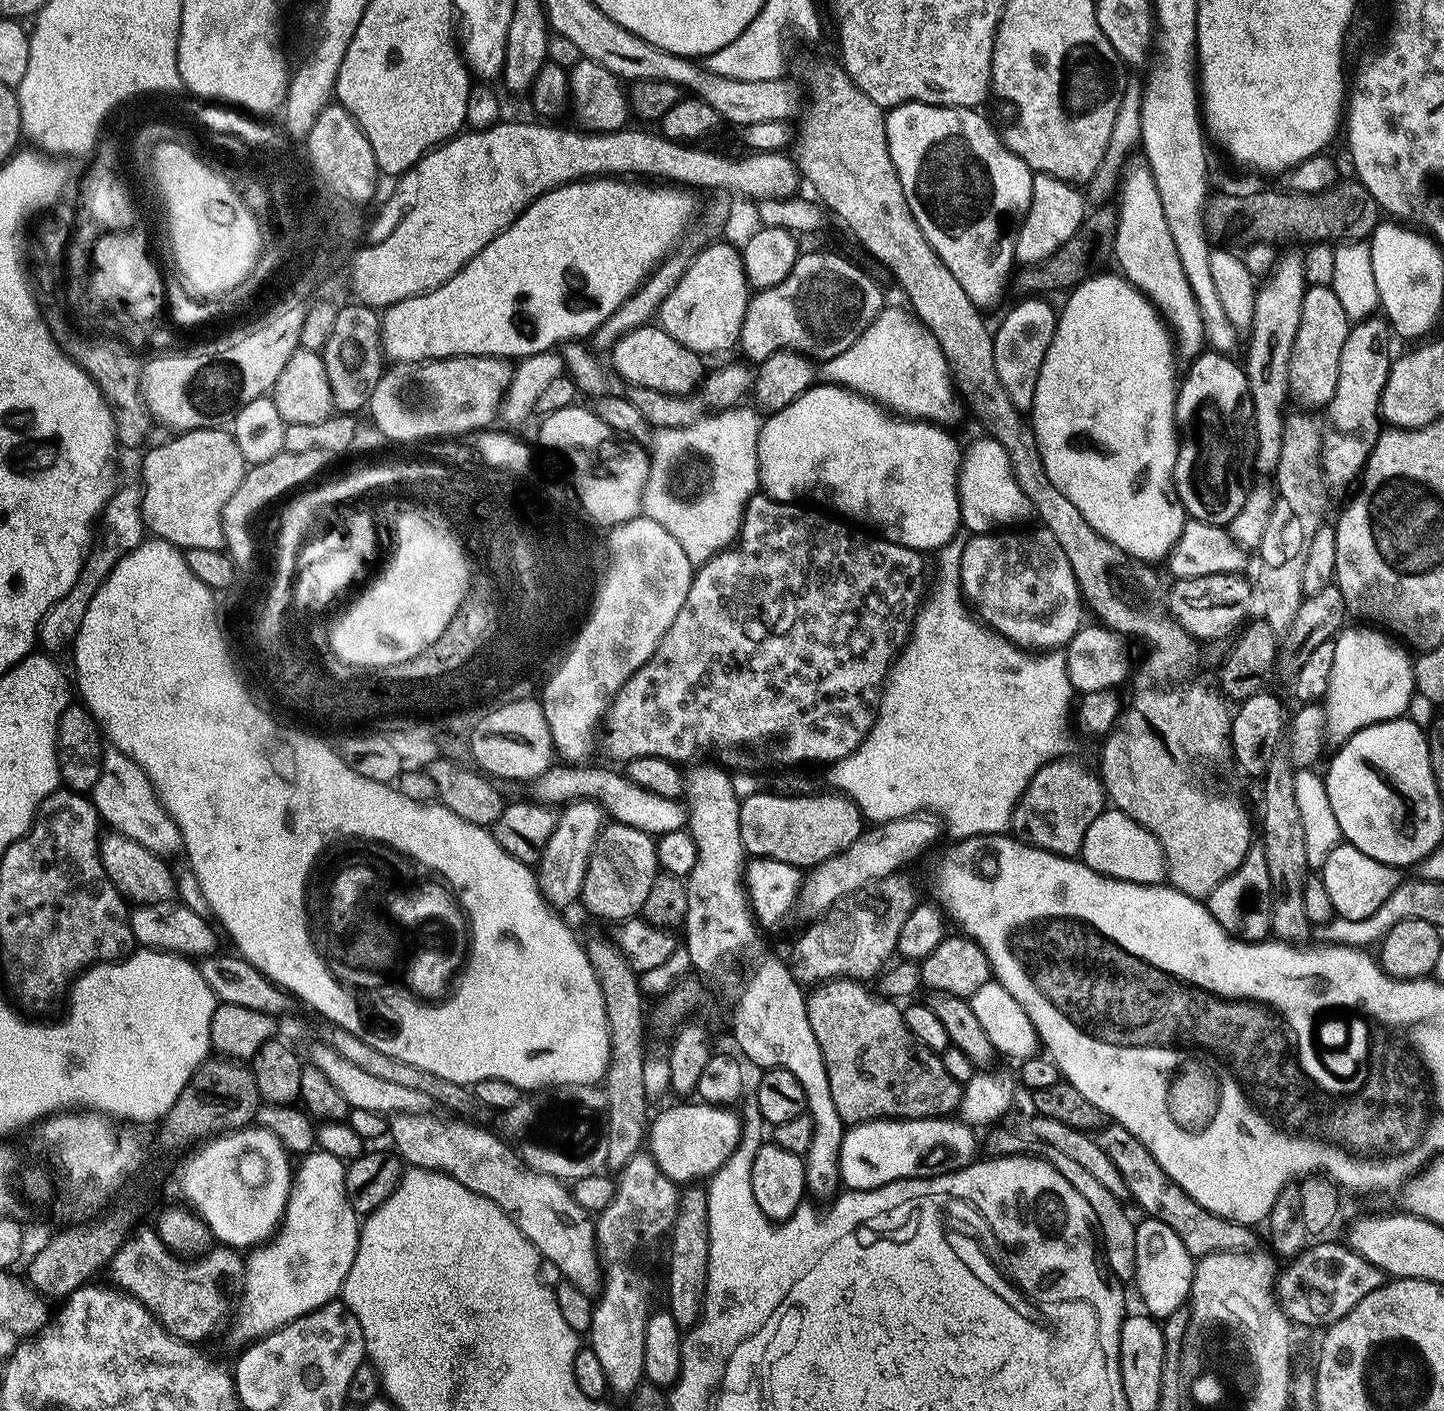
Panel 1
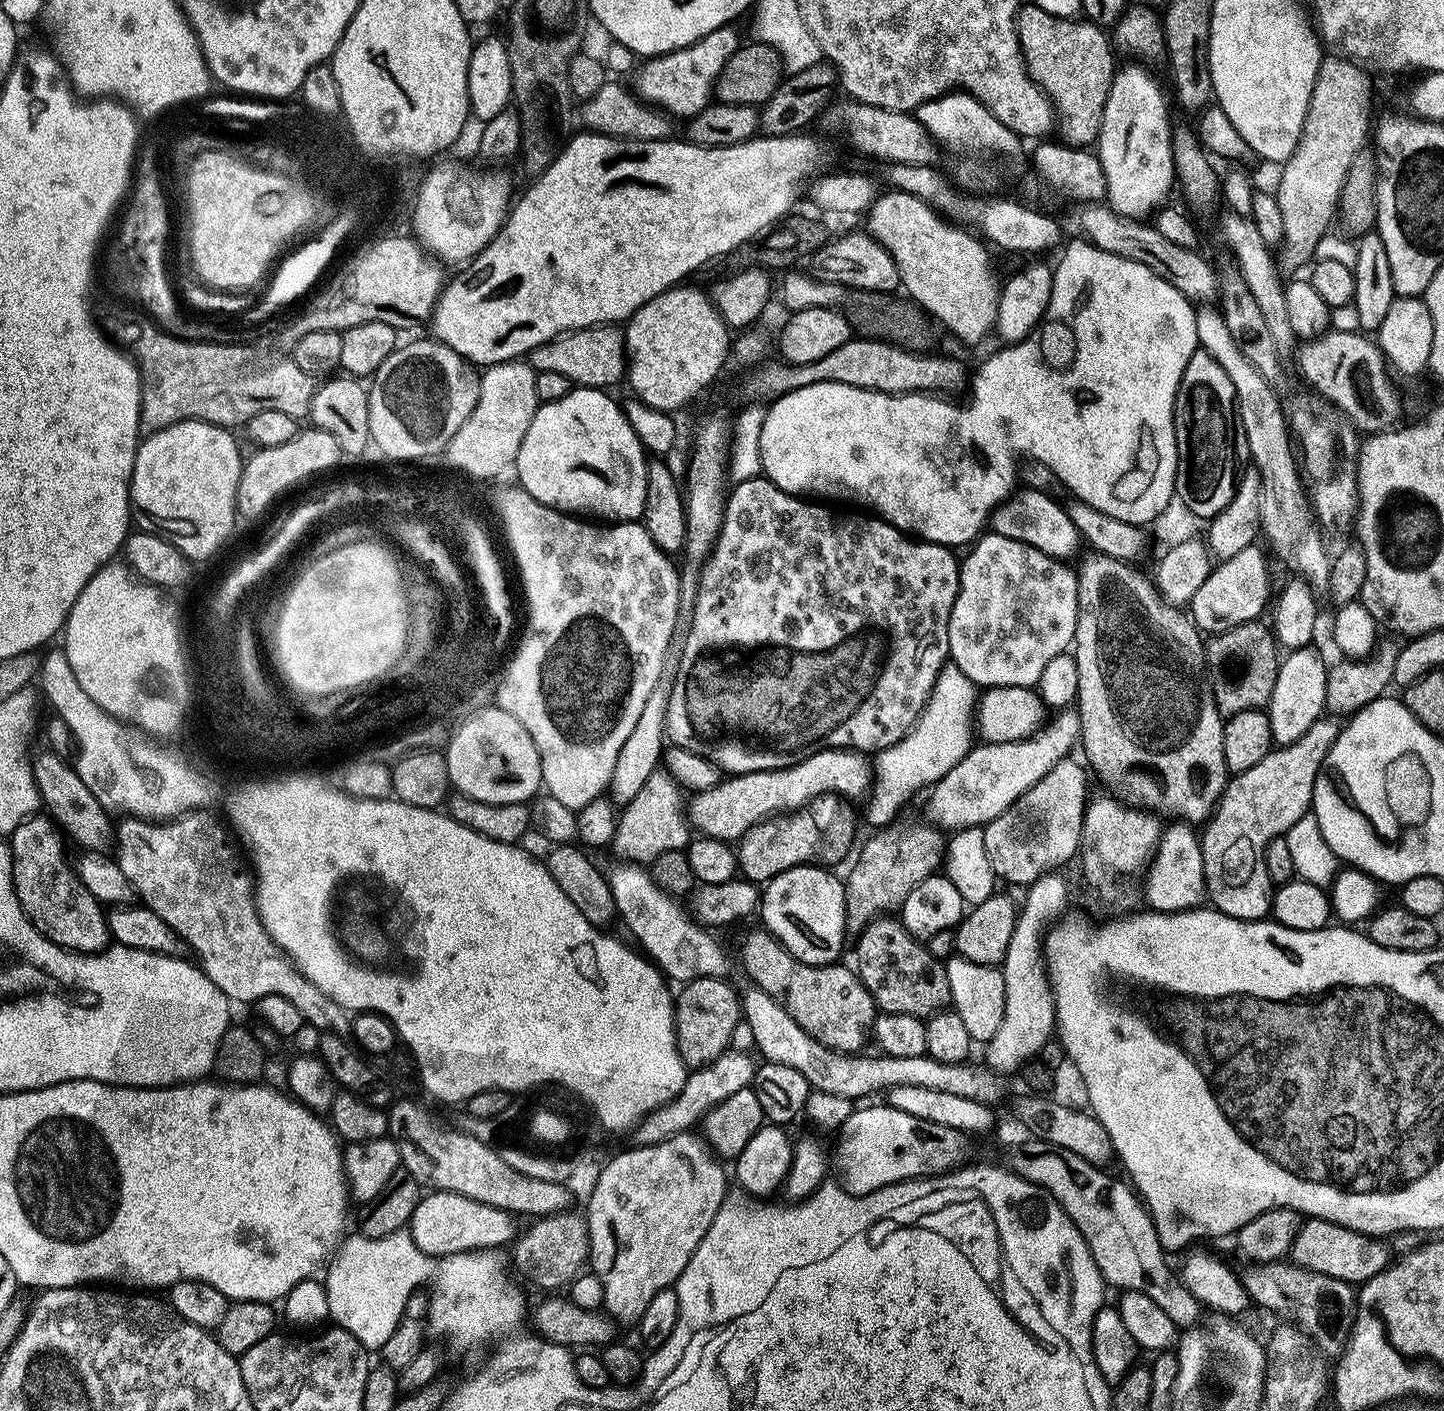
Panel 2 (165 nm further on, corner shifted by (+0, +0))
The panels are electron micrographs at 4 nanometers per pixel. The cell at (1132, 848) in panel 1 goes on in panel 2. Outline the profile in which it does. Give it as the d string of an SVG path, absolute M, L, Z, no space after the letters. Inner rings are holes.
M1176 822L1163 829L1160 843L1152 856L1142 880L1142 896L1153 912L1187 912L1205 903L1204 859L1200 849L1201 837L1193 825Z

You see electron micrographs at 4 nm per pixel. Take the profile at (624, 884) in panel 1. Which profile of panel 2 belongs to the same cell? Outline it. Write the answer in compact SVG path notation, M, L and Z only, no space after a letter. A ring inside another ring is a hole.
M657 770L654 774L650 774L650 778L646 778L646 786L642 786L642 790L634 794L632 801L623 805L618 816L616 833L610 845L611 851L616 851L621 861L648 866L662 854L687 849L690 843L690 835L688 836L690 821L686 815L686 796L684 800L683 795L685 796L685 793L676 783L676 779L666 770Z

